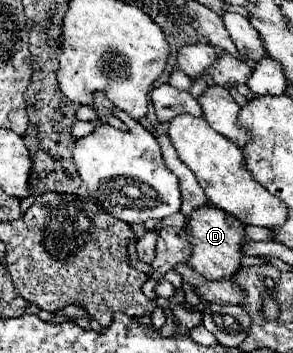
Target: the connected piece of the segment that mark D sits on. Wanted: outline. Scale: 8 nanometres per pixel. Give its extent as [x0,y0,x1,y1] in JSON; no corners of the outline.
[185,204,247,280]

